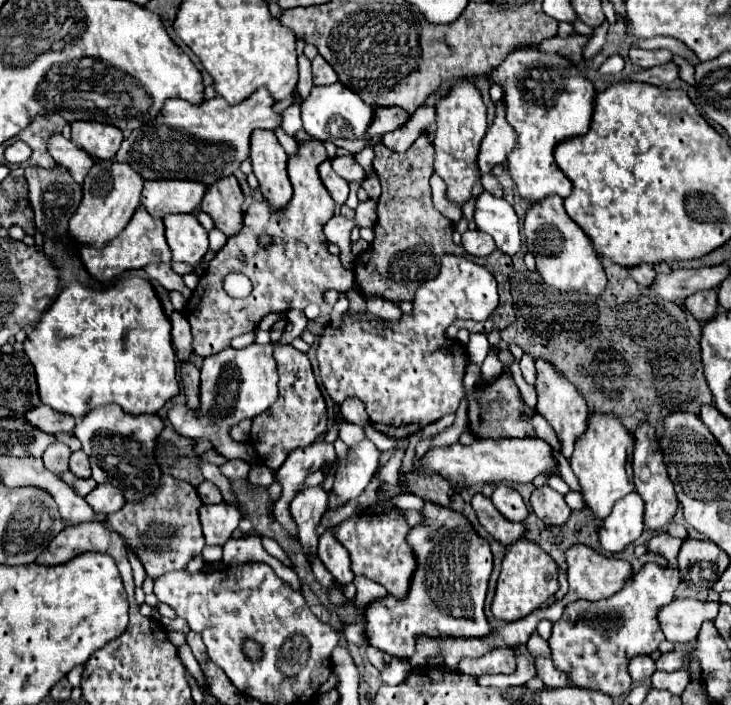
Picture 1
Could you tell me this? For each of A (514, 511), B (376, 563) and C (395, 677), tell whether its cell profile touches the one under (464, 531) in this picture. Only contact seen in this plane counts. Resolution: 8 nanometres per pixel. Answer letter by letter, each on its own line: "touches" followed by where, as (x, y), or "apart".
A: apart
B: touches (413, 568)
C: touches (401, 657)

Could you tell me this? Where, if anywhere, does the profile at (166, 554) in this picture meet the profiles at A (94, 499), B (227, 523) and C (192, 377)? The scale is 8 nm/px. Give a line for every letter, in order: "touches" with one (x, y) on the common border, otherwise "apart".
A: touches (116, 511)
B: touches (201, 525)
C: apart

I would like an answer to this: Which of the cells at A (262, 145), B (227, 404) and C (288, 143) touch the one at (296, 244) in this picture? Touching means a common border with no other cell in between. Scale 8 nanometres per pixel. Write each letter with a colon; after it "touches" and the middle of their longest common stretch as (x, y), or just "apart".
A: touches (291, 190)
B: touches (216, 352)
C: touches (296, 152)

